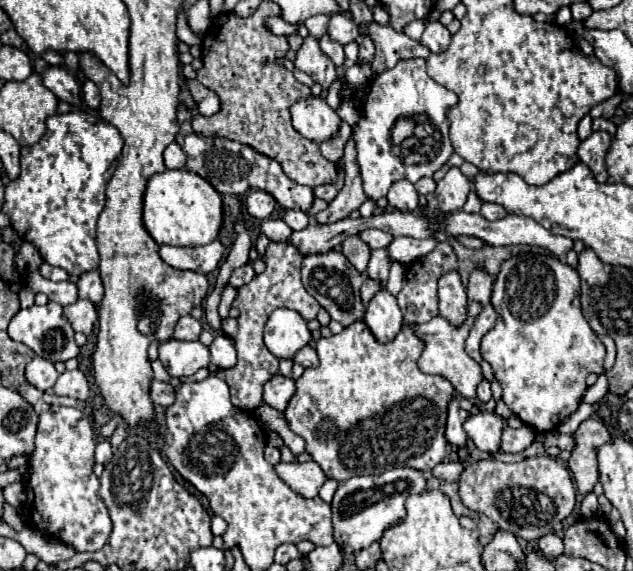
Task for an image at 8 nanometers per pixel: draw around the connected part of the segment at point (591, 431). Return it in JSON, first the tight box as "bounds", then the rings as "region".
{"bounds":[568,418,610,494],"region":[[[588,418],[580,424],[580,428],[572,434],[574,450],[568,460],[568,468],[574,476],[576,488],[580,494],[592,492],[598,480],[598,462],[596,452],[602,444],[610,442],[610,434],[602,420]]]}

